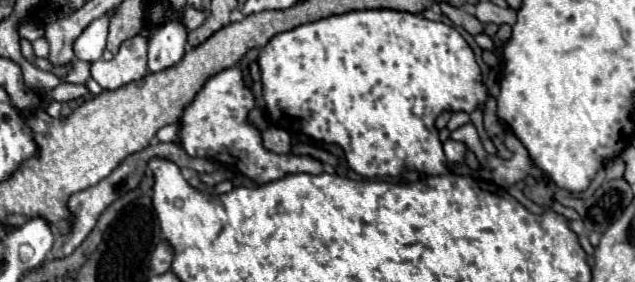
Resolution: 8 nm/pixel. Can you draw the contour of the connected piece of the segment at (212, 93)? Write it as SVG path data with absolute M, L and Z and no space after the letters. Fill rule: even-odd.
M237 66L227 68L217 76L211 76L181 116L179 138L183 150L189 156L213 158L213 160L219 160L221 154L229 154L231 158L235 158L235 166L239 166L239 170L257 186L279 180L285 174L295 174L295 172L321 174L323 164L311 156L275 154L263 146L261 132L247 120L253 104L255 104L255 96L253 90L245 86L241 68Z

